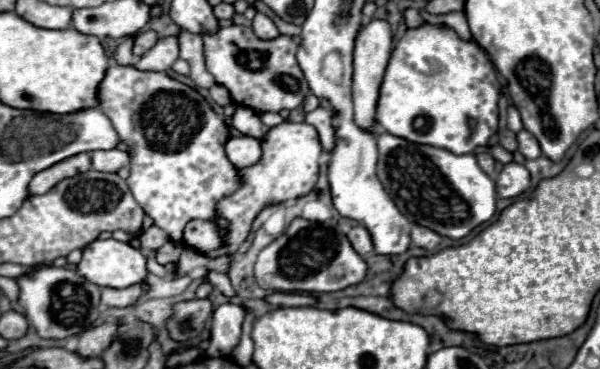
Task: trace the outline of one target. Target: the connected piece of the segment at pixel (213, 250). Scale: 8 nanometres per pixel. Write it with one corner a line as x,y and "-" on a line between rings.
284,121
268,131
266,141
262,141
262,151
264,155
256,165
240,169
244,185
234,195
224,197
218,203
218,215
230,221
230,235
224,239
218,237
218,231
210,221
190,221
184,231
184,243
188,247
194,247
196,251
208,257
234,253
242,245
242,241
246,241
252,229
252,221
256,219
256,215
262,211
264,205
288,201
292,197
302,197
314,189
318,179
318,161
322,155
322,145
316,127
308,123

